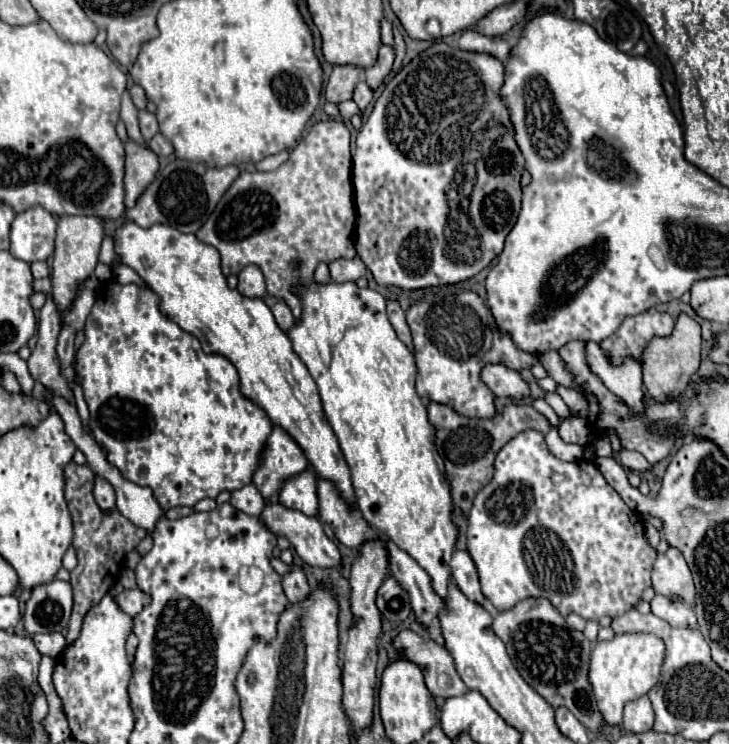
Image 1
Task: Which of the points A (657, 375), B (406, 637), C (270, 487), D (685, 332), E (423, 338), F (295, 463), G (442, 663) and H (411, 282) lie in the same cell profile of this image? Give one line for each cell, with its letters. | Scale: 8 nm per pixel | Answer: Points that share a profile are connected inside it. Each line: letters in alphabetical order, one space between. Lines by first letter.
A D
B G
C F
E
H

